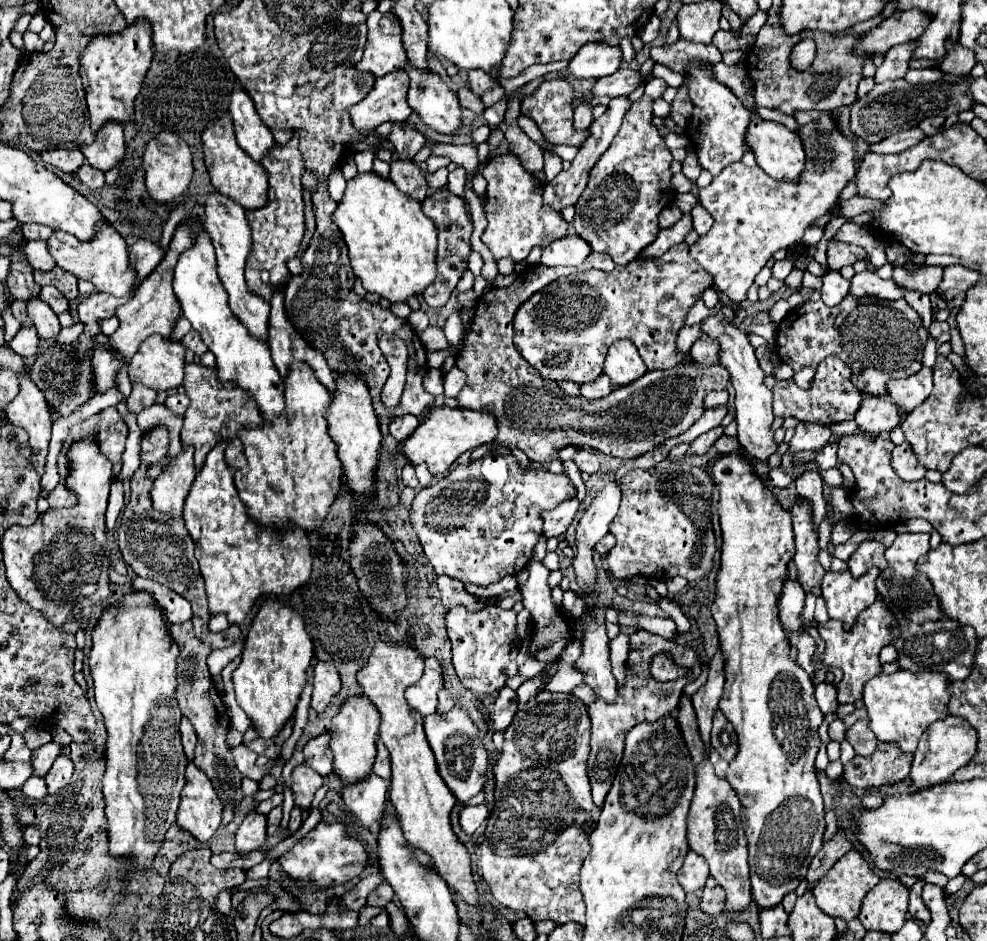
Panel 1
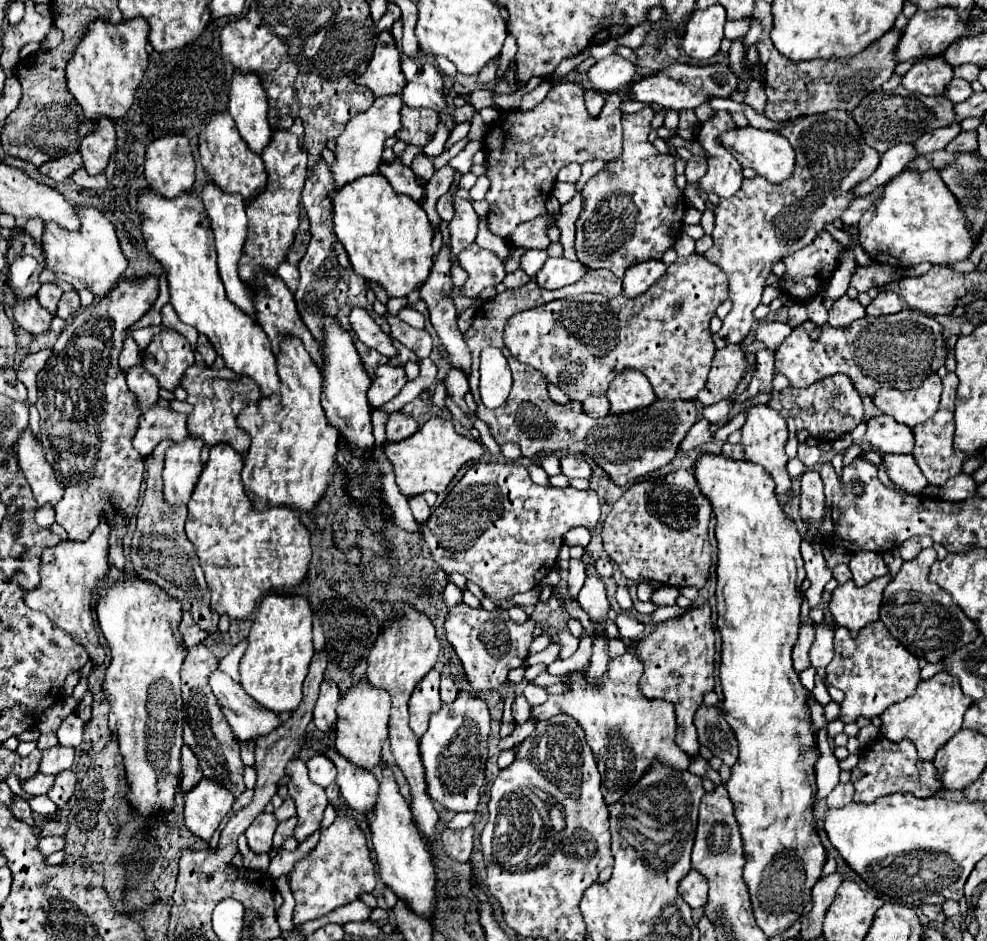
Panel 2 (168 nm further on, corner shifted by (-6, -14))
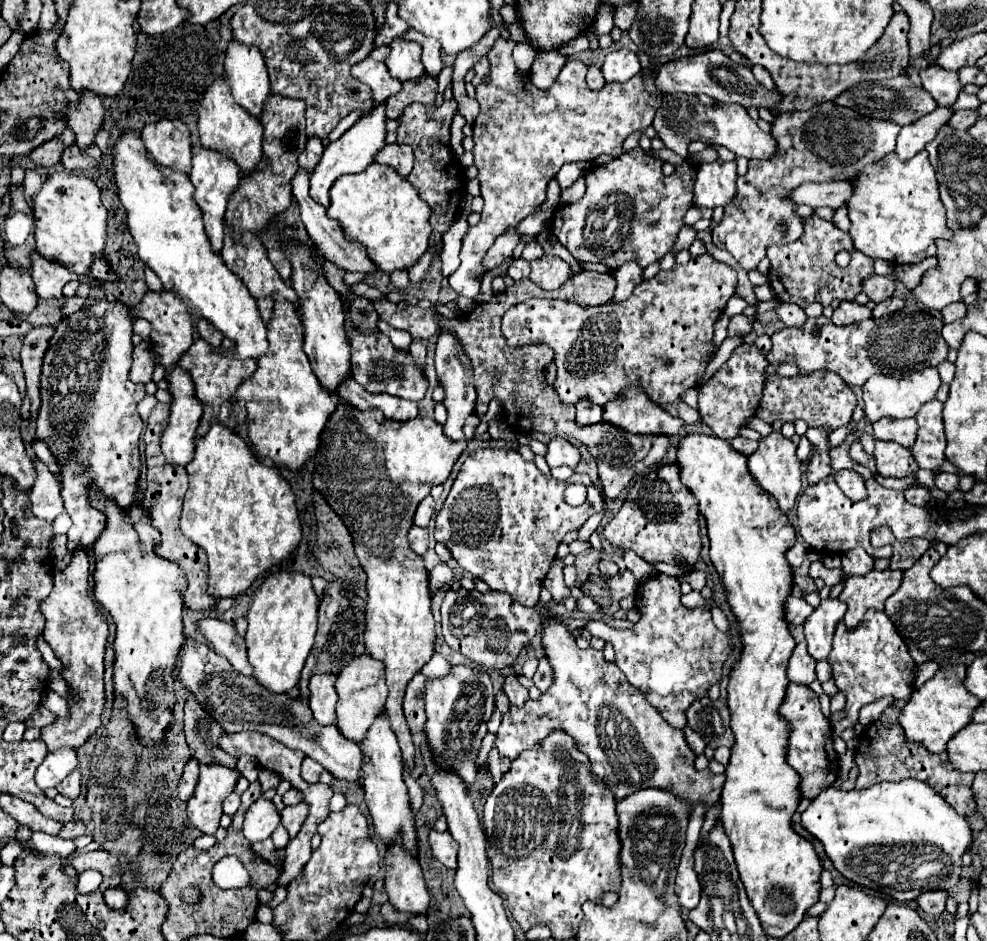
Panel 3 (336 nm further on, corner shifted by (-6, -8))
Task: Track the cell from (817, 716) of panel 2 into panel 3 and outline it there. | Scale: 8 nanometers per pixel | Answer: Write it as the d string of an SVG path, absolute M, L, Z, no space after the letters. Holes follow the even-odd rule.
M788 684L786 698L778 708L778 714L790 726L786 762L798 772L800 776L800 798L814 800L822 790L832 786L838 778L838 756L832 748L832 728L830 722L820 712L818 696L812 692L810 686L804 684Z

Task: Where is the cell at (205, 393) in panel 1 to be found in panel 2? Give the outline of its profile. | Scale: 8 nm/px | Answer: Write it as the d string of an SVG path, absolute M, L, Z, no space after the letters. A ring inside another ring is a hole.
M194 364L186 370L180 386L188 392L188 402L194 406L194 412L188 416L188 432L194 438L204 440L204 456L212 446L222 444L222 442L230 442L234 438L234 434L238 434L238 426L236 426L238 414L246 406L256 404L262 398L256 382L252 382L250 378L238 376L228 368L214 370L208 366Z

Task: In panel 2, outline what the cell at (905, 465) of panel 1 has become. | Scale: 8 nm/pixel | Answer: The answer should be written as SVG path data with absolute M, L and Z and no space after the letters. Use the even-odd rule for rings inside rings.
M884 454L884 464L888 478L908 494L922 494L928 480L920 472L912 454Z

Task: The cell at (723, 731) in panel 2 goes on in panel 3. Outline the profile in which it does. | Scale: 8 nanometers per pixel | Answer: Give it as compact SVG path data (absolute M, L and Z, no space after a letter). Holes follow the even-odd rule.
M710 698L694 700L688 708L686 718L688 718L688 726L696 730L708 746L732 748L734 734L730 730L730 714L724 702Z

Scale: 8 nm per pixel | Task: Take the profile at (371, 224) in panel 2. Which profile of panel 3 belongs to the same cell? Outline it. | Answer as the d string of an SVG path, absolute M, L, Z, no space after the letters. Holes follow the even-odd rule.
M374 162L364 172L344 174L330 188L330 198L332 198L332 204L328 208L328 216L340 222L340 226L344 228L348 238L366 246L370 260L376 264L376 268L380 272L390 274L394 270L410 268L428 250L428 238L432 232L432 226L430 226L432 210L424 200L420 200L416 188L412 184L408 184L408 180L402 178L394 168Z

